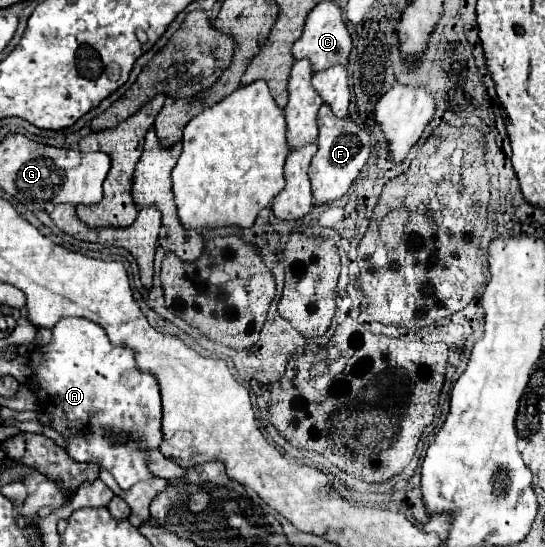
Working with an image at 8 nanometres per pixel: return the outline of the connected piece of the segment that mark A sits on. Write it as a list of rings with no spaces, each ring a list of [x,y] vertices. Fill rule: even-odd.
[[[64,318],[52,328],[50,344],[36,348],[28,358],[34,376],[32,390],[38,394],[40,408],[52,416],[52,428],[68,440],[66,452],[74,460],[94,462],[106,468],[116,478],[122,490],[130,490],[136,482],[152,476],[146,468],[146,450],[158,448],[158,444],[162,442],[160,384],[154,374],[144,372],[136,366],[136,354],[132,348],[110,344],[104,328],[86,318]],[[94,422],[98,422],[98,438],[88,438],[92,434]],[[122,430],[130,432],[130,442],[126,444],[118,444],[116,440],[116,434]]]

